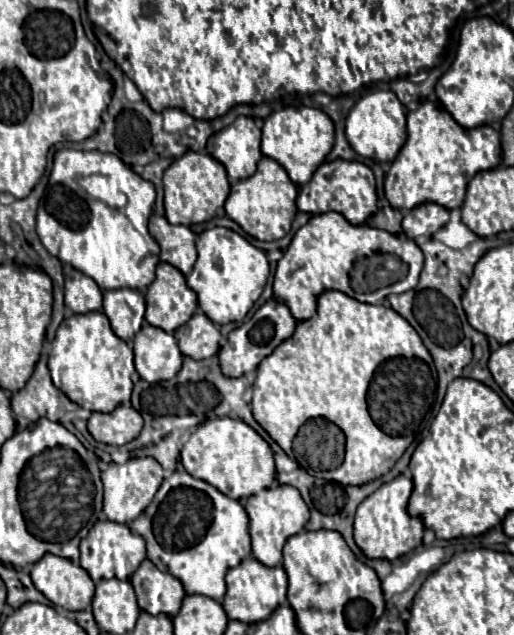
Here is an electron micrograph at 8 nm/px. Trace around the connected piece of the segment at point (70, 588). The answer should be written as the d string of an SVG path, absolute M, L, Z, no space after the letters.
M46 554L40 558L30 572L30 578L54 606L66 610L86 610L94 596L94 582L88 572L68 558Z

